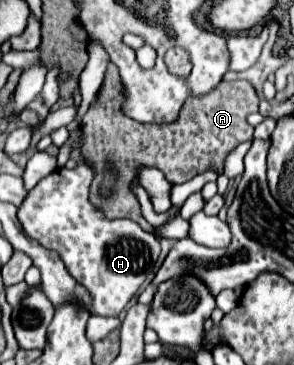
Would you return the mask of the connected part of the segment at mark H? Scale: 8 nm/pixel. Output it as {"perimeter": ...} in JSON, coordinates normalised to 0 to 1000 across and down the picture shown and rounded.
{"perimeter":[[[272,447],[259,463],[190,463],[150,490],[129,496],[129,507],[95,529],[88,551],[61,573],[61,600],[82,622],[82,633],[122,655],[143,677],[177,682],[204,699],[238,753],[279,775],[306,797],[306,858],[313,863],[354,863],[354,868],[401,868],[442,819],[469,803],[483,775],[497,770],[503,748],[537,715],[544,699],[544,660],[497,638],[469,611],[449,600],[347,600],[347,589],[306,562],[306,458],[293,447]]]}

